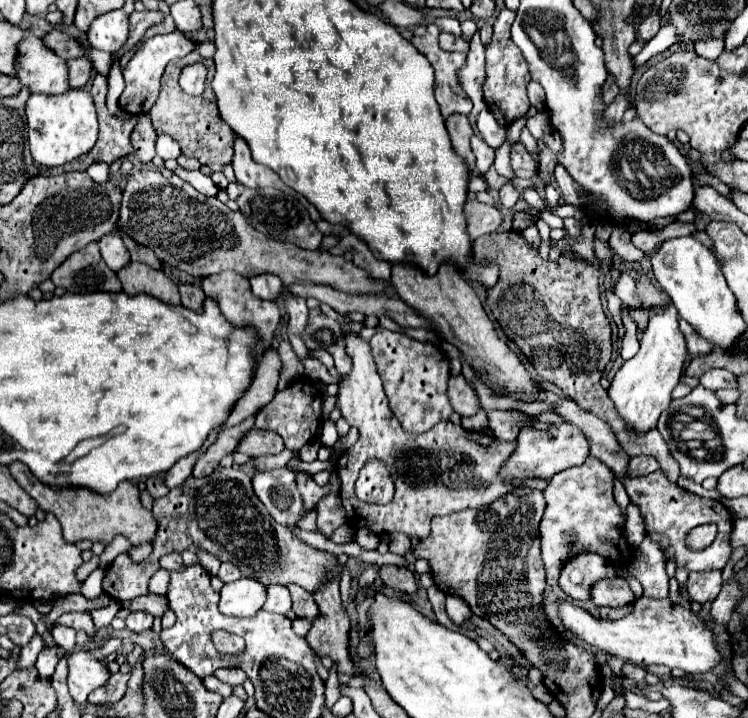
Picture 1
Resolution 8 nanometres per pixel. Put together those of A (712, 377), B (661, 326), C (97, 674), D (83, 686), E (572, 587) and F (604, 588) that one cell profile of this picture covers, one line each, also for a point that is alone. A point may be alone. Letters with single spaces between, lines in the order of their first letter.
A
B
C D
E
F

